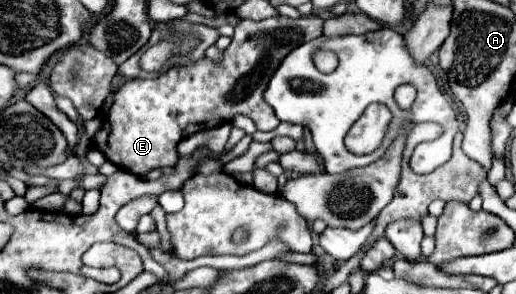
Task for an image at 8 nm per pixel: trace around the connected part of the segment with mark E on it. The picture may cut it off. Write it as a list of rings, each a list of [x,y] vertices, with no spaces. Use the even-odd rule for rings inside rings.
[[[273,16],[259,22],[241,20],[219,62],[205,56],[195,64],[173,66],[151,80],[127,80],[115,94],[101,130],[93,136],[93,148],[103,152],[119,168],[141,176],[153,168],[175,166],[175,146],[179,140],[193,132],[231,122],[237,114],[251,118],[263,132],[275,130],[279,118],[263,100],[263,90],[275,68],[293,48],[321,34],[323,18],[319,16],[301,16],[297,20]]]

